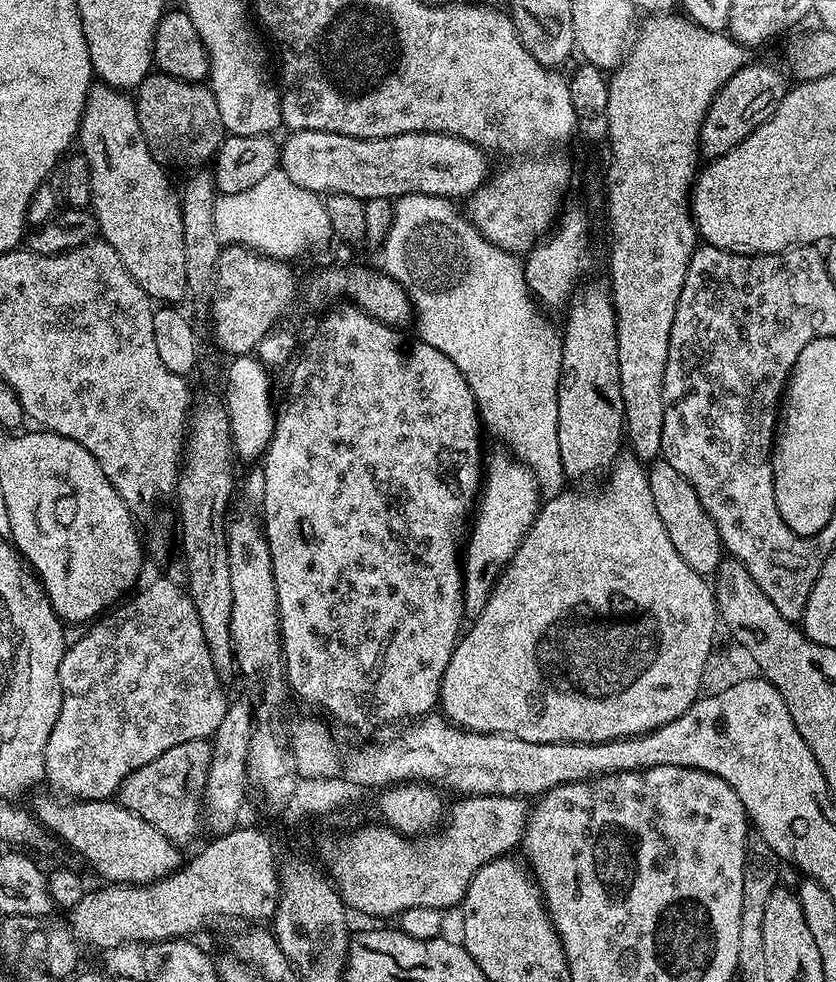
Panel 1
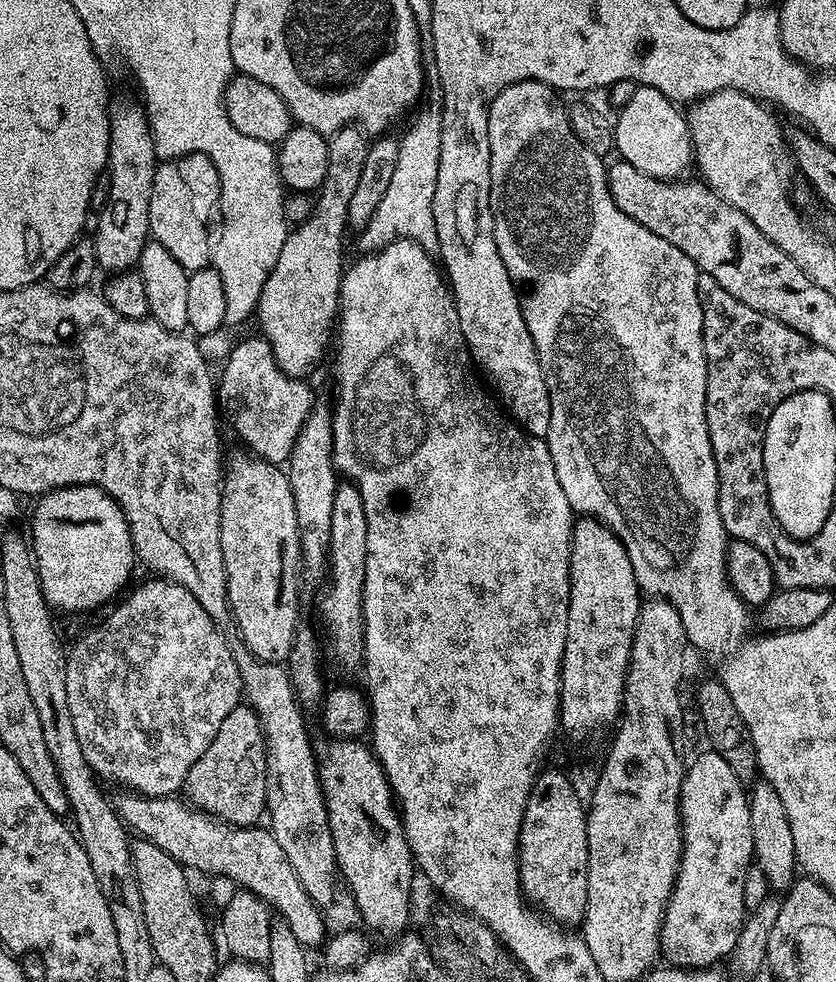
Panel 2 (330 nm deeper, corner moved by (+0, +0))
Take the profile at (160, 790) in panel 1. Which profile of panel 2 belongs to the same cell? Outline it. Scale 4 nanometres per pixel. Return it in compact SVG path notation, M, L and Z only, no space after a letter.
M247 703L236 705L230 714L218 726L218 734L214 734L214 742L206 746L206 754L190 766L190 774L184 779L183 791L188 792L187 799L192 807L207 812L224 824L238 828L256 826L261 823L266 812L266 766L268 765L268 748L264 744L264 730L260 725L258 714Z

